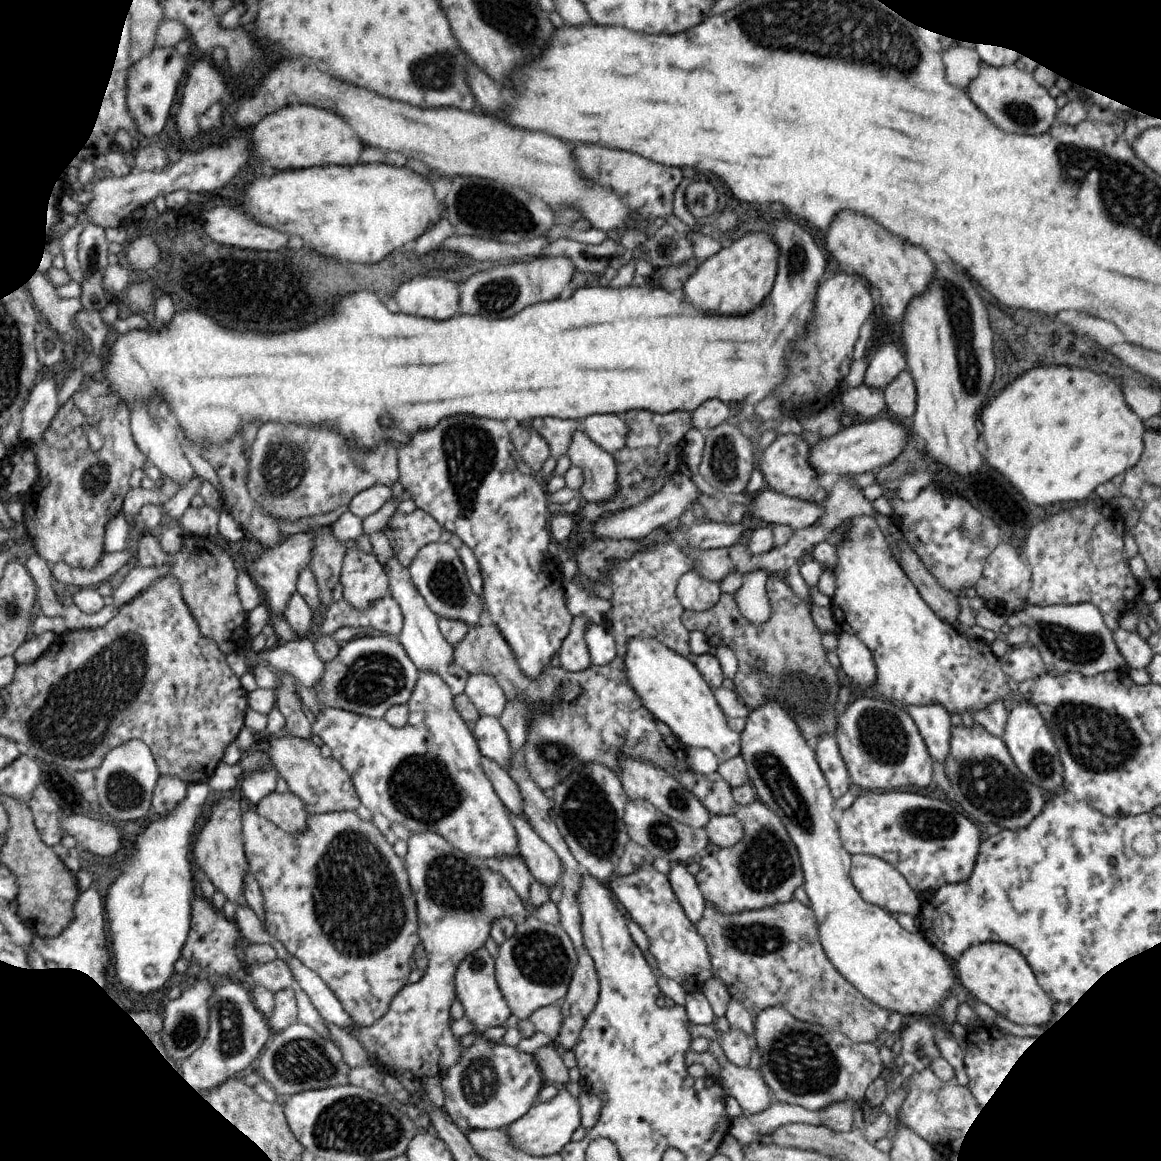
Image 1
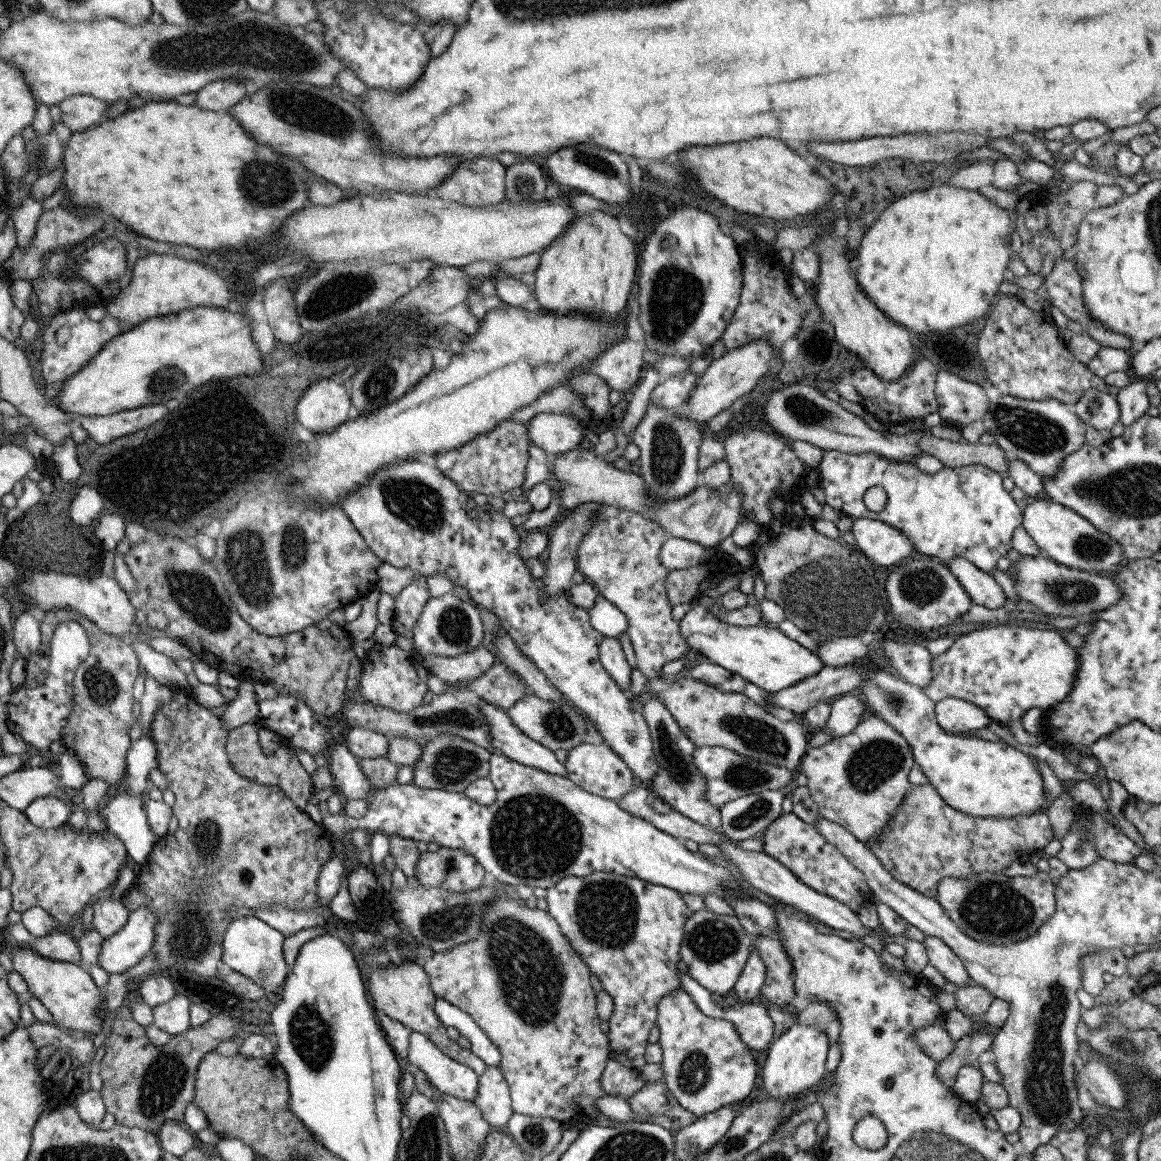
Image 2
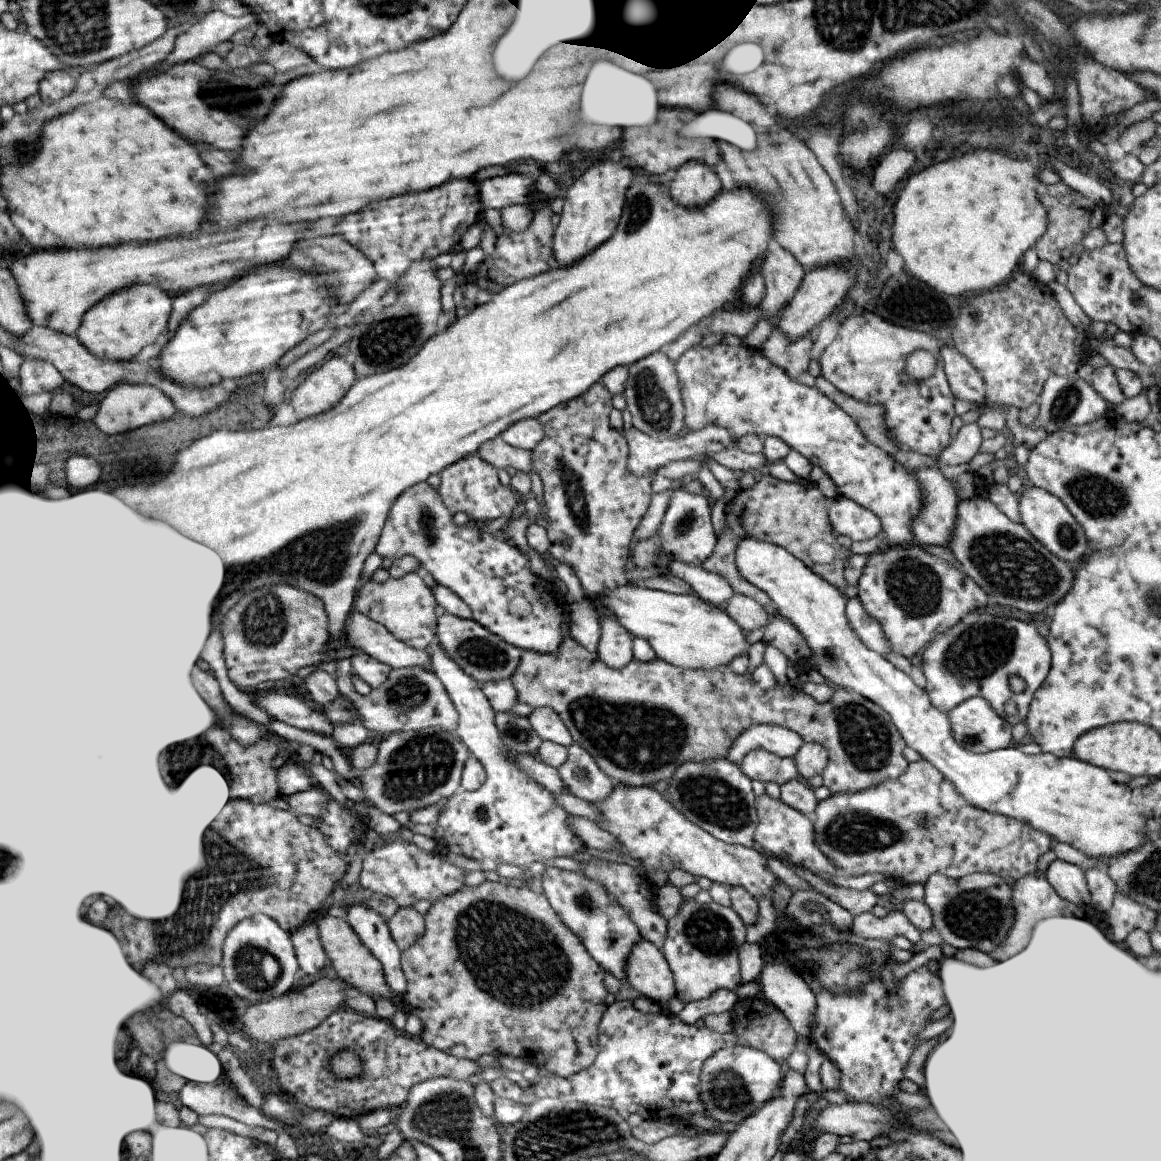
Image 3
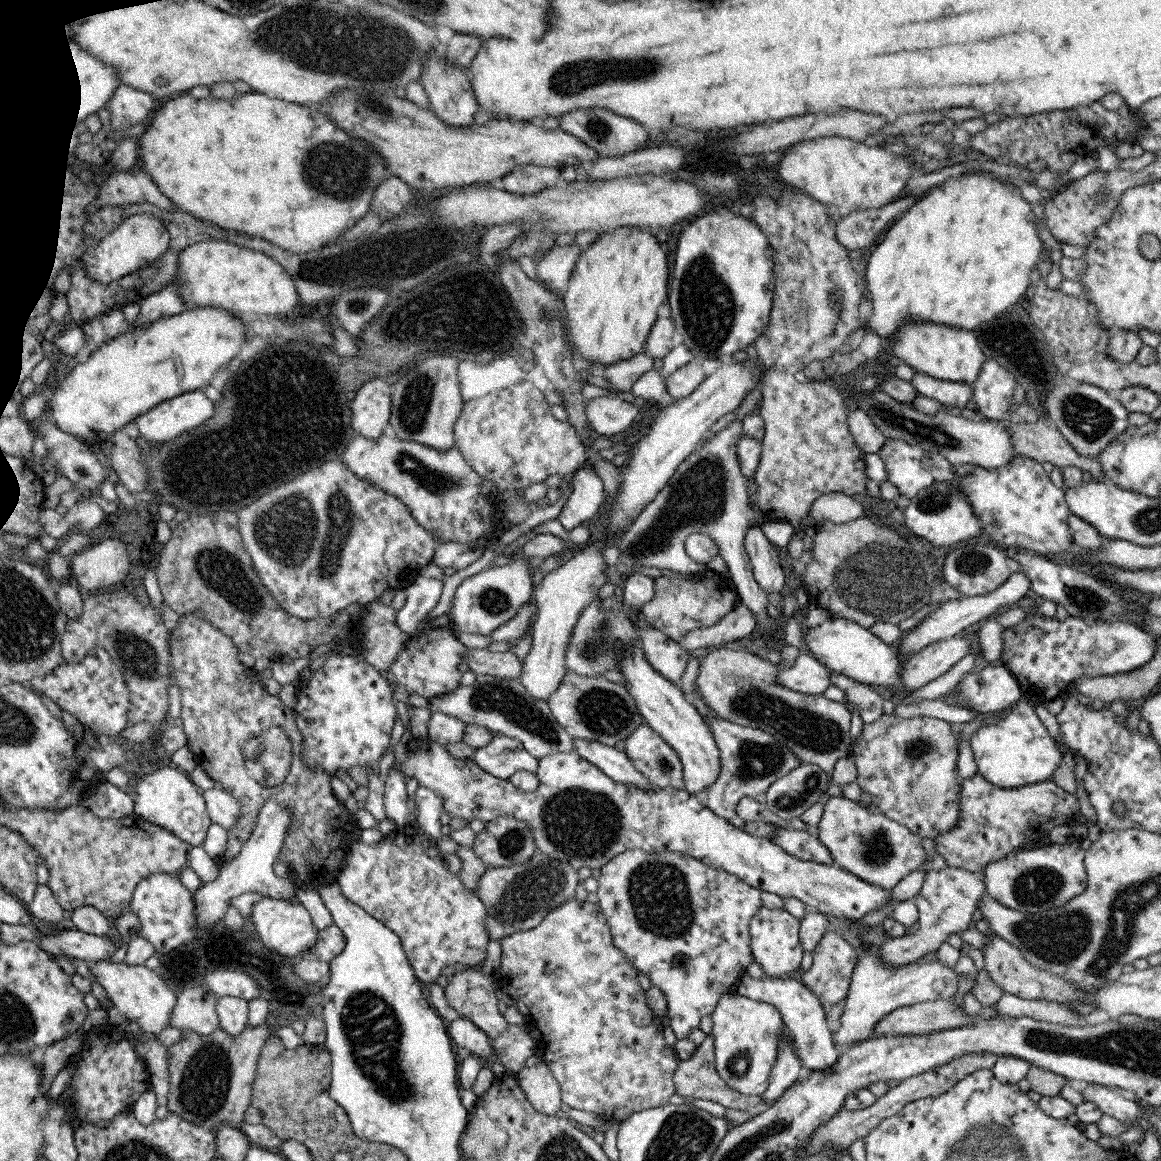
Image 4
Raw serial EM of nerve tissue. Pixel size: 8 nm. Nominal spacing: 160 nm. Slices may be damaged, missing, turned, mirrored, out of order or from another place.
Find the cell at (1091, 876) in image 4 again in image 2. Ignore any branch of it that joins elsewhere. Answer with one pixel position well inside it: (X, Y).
(1107, 905)

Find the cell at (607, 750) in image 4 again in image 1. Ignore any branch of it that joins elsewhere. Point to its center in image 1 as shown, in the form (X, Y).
(420, 637)

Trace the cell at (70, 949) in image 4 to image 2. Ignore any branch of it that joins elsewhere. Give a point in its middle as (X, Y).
(59, 947)

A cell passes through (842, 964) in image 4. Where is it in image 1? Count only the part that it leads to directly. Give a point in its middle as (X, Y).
(577, 1002)

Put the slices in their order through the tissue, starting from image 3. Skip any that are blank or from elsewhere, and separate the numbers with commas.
3, 1, 2, 4

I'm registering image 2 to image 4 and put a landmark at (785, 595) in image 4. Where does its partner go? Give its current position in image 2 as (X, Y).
(744, 615)

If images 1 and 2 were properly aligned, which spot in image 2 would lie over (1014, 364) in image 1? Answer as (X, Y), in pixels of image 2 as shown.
(875, 196)

